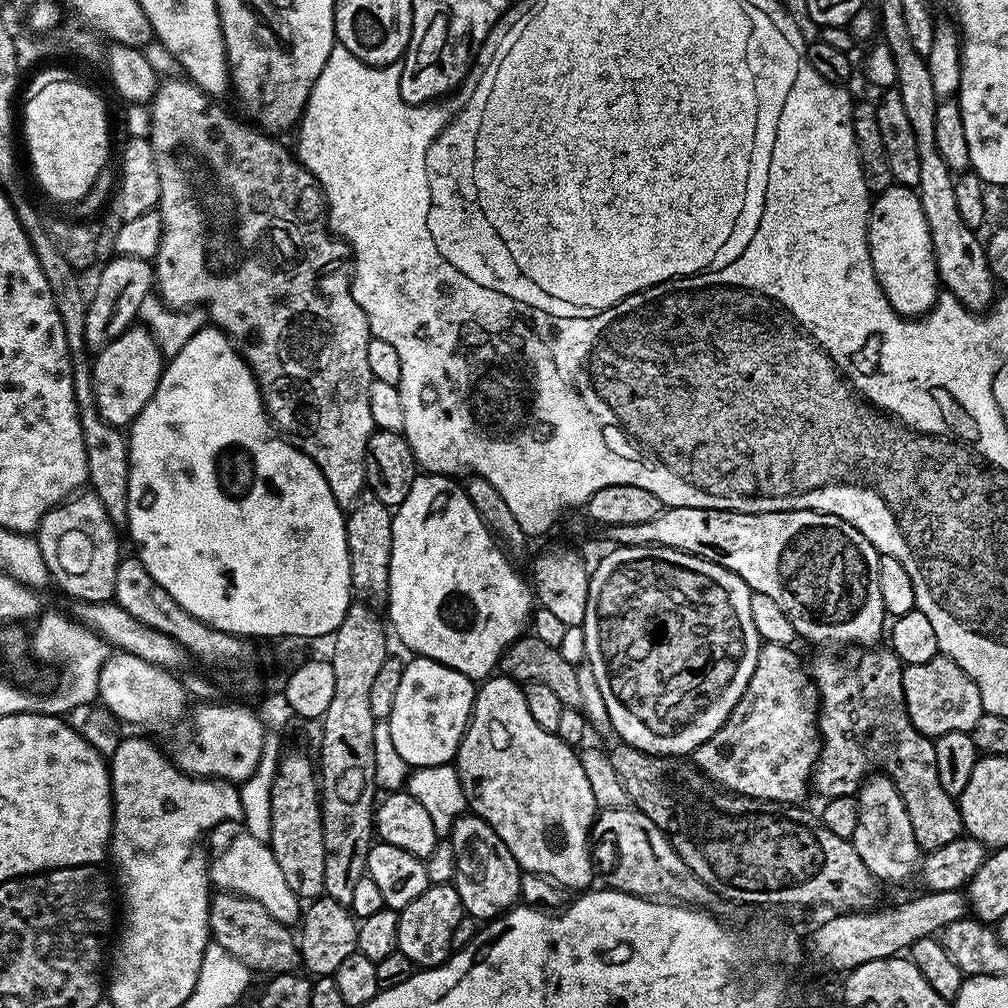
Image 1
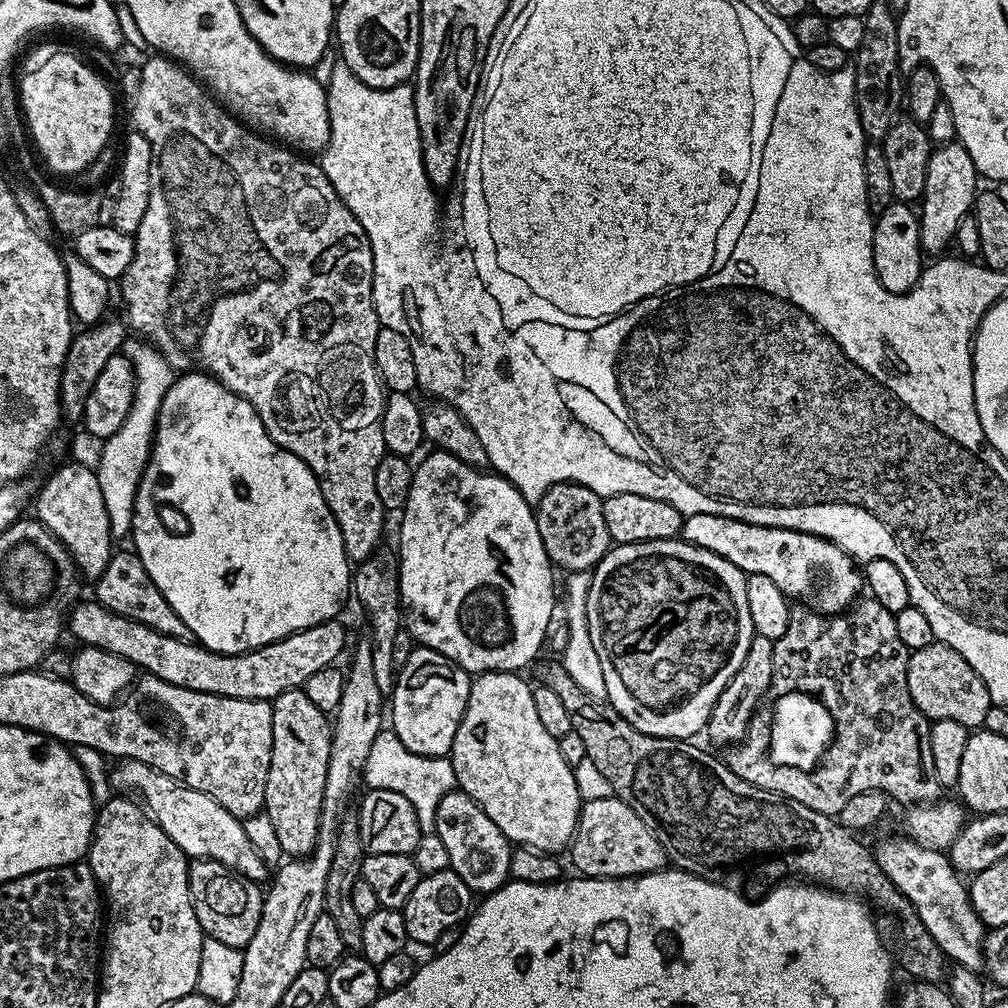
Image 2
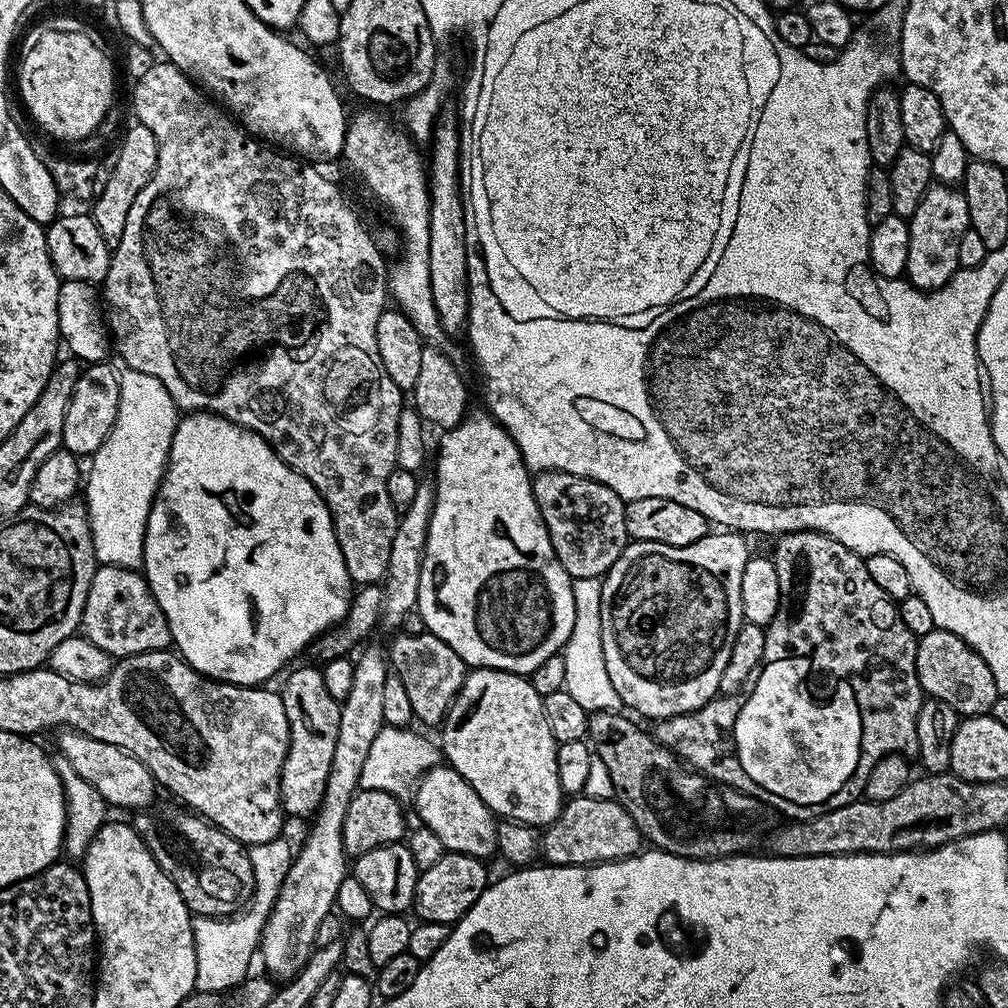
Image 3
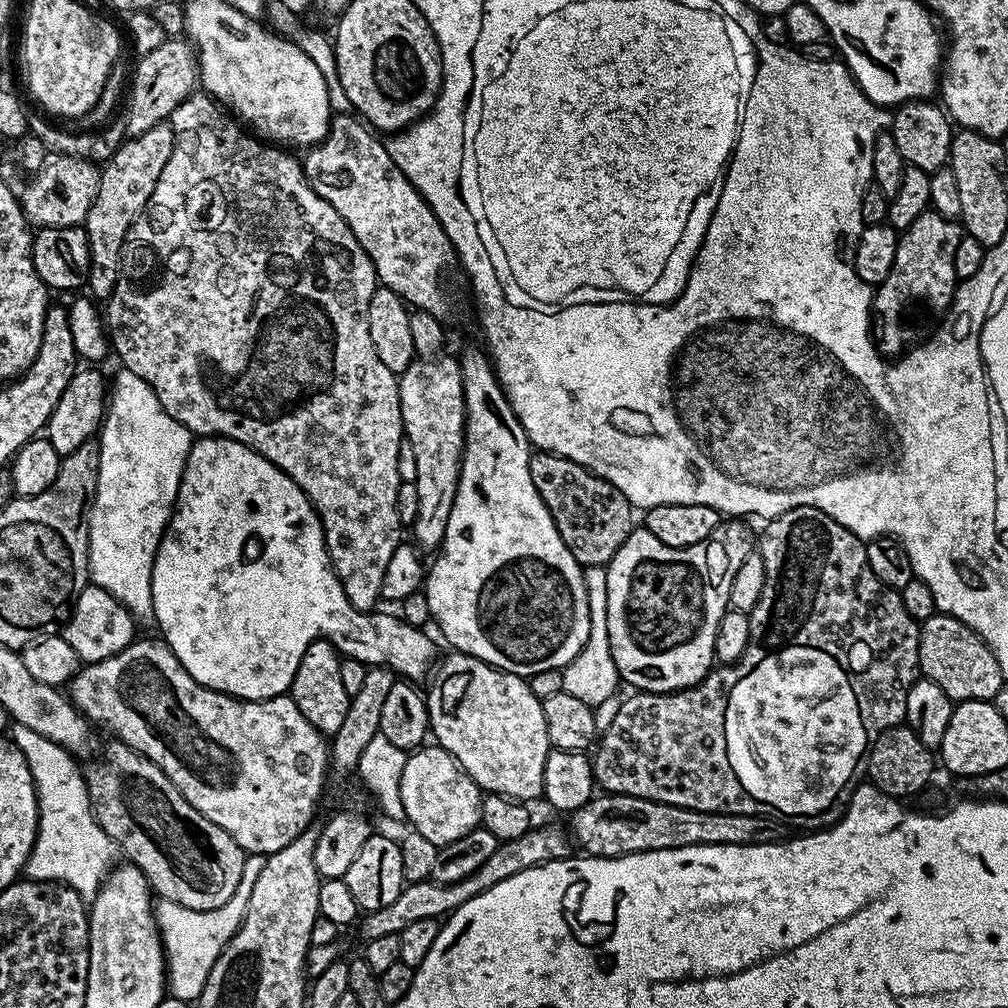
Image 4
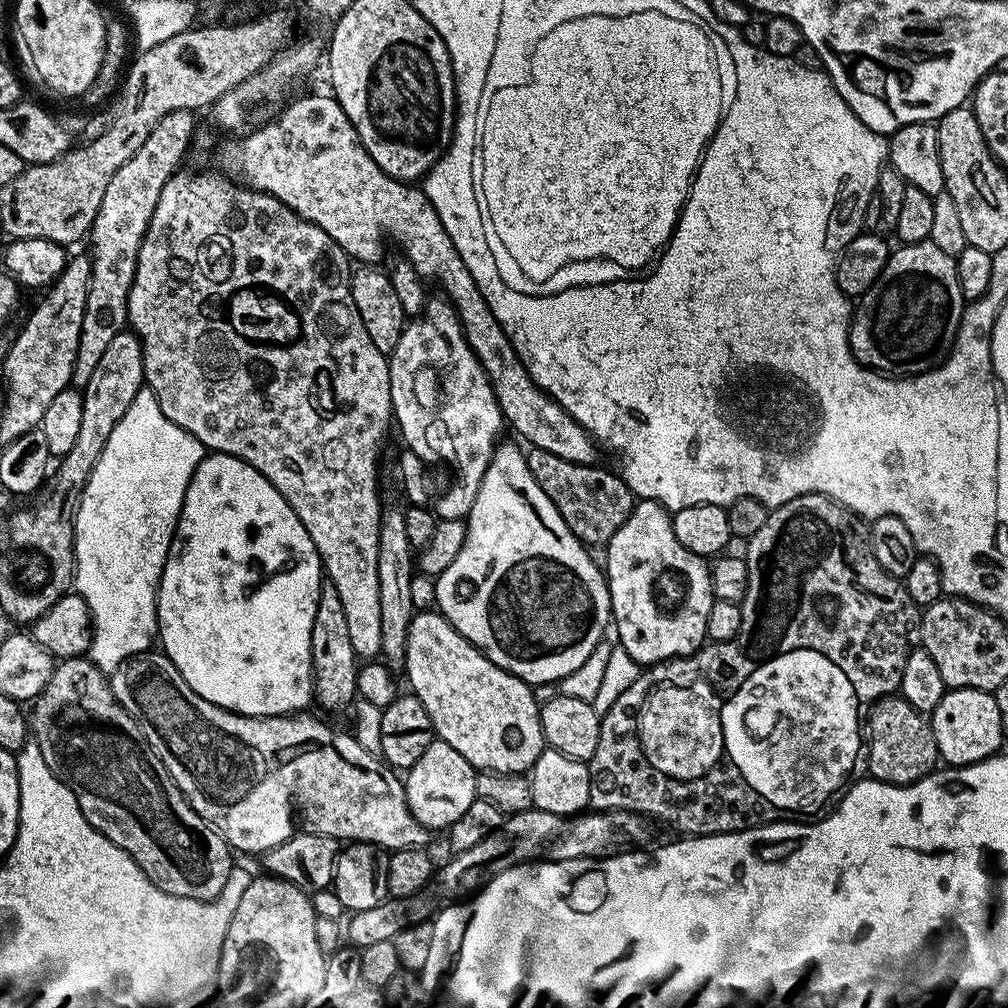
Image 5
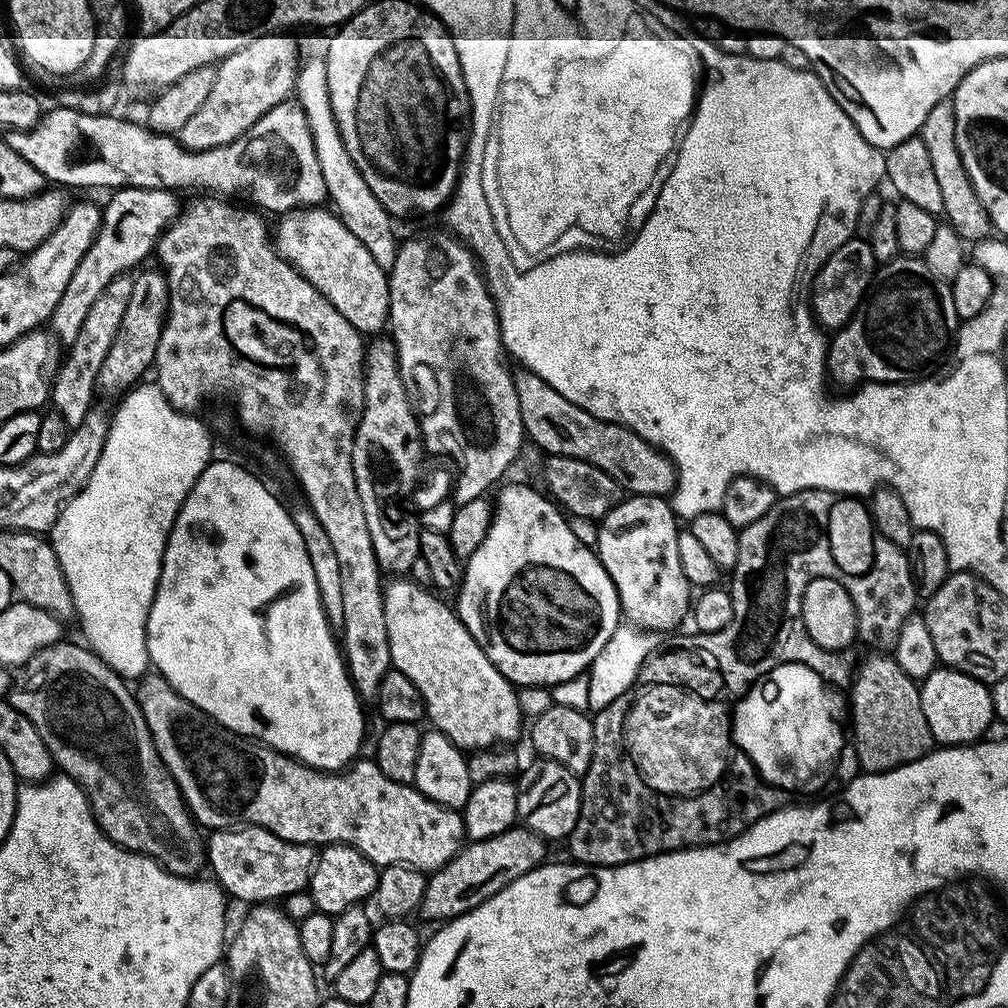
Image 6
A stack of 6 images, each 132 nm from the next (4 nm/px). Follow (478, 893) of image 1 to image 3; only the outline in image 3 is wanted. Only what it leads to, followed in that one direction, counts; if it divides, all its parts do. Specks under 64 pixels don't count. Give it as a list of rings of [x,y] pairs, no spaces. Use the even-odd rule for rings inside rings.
[[[450,766],[434,767],[419,778],[414,788],[415,802],[414,811],[420,816],[423,827],[434,830],[434,834],[438,834],[438,838],[442,838],[442,846],[447,851],[470,854],[483,861],[487,861],[488,856],[497,855],[497,821],[494,819],[493,812],[482,802],[482,798],[478,798],[478,794],[470,786],[470,782],[466,782],[466,778],[462,778],[462,774],[458,774]]]

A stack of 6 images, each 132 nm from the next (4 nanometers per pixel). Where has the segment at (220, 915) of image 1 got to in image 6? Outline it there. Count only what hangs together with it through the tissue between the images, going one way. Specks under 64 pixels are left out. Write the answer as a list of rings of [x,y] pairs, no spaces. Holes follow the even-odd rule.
[[[61,642],[38,650],[38,654],[34,654],[28,659],[26,665],[28,673],[21,680],[16,678],[11,681],[11,689],[6,696],[8,703],[13,704],[22,715],[28,716],[30,722],[34,722],[34,730],[38,730],[38,734],[42,734],[42,742],[46,742],[46,750],[50,750],[53,765],[63,775],[72,779],[78,787],[84,789],[84,793],[88,796],[88,804],[92,807],[92,813],[98,822],[98,826],[111,840],[118,846],[129,848],[131,852],[141,852],[143,856],[149,856],[152,860],[156,860],[171,876],[199,877],[203,873],[200,871],[205,871],[206,868],[205,837],[203,835],[200,837],[201,829],[198,827],[192,813],[188,811],[188,805],[185,804],[184,798],[180,794],[180,788],[176,785],[175,778],[169,774],[168,769],[165,768],[164,763],[162,763],[160,756],[156,752],[152,735],[146,726],[146,718],[142,714],[140,703],[137,702],[133,689],[129,687],[123,676],[119,676],[113,668],[106,666],[106,662],[100,659],[91,648],[83,643],[80,644]]]

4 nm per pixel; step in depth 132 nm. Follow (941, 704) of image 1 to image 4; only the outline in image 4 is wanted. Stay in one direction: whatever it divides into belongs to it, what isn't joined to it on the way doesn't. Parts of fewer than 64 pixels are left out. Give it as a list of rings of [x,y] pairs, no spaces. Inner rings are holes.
[[[937,614],[920,624],[920,671],[923,679],[938,682],[942,690],[953,702],[961,700],[995,701],[998,690],[1006,682],[1002,670],[998,666],[998,658],[990,650],[990,646],[973,628],[966,626],[958,618]]]

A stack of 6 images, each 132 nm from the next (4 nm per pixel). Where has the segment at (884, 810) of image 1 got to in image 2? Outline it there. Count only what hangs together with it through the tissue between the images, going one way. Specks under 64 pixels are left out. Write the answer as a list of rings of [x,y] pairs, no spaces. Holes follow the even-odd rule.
[[[900,834],[900,837],[886,837],[874,848],[874,855],[886,877],[890,878],[890,882],[913,904],[918,918],[926,926],[930,937],[934,938],[944,951],[947,959],[953,965],[961,964],[980,972],[985,967],[986,929],[982,918],[970,902],[961,873],[956,871],[949,857],[944,852],[935,852],[933,848],[923,848],[904,834]]]

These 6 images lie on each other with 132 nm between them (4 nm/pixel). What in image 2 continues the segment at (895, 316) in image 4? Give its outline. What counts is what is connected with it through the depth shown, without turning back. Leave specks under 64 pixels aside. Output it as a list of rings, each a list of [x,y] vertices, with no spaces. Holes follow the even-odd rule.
[[[960,143],[942,144],[933,147],[930,162],[926,166],[926,186],[918,204],[920,222],[920,246],[925,253],[944,254],[956,239],[958,226],[973,211],[978,191],[978,173],[974,158]]]

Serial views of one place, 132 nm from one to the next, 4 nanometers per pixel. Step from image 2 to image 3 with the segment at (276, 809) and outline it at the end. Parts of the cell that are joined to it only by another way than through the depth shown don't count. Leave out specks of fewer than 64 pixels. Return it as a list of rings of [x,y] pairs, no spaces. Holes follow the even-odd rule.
[[[319,667],[295,668],[283,677],[284,688],[279,689],[282,706],[286,706],[286,722],[290,722],[290,746],[280,775],[280,807],[289,817],[311,817],[320,807],[330,778],[334,746],[338,742],[341,701],[330,698]]]

